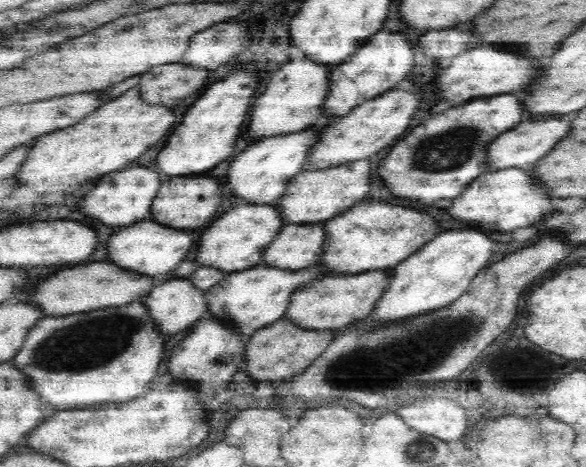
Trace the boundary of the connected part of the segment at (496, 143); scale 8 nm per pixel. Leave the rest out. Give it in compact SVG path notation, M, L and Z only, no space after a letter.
M542 117L542 119L522 121L518 127L504 131L492 143L488 143L488 149L486 149L488 171L511 167L532 167L538 159L542 159L548 151L552 151L556 143L568 135L568 131L570 131L570 123L560 117Z

